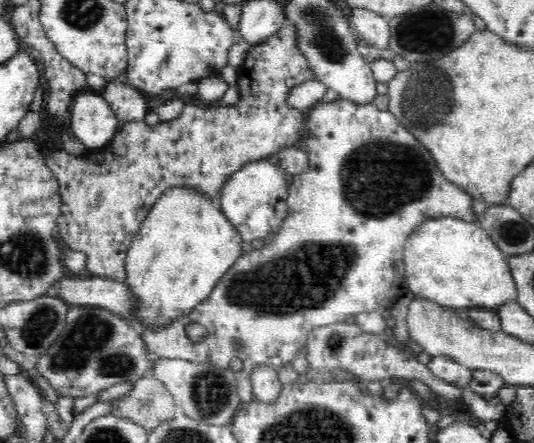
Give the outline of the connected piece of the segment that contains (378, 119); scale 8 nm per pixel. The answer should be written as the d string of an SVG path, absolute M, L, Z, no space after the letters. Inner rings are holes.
M339 96L332 102L320 102L316 104L316 106L311 109L305 110L305 114L305 128L309 135L304 150L307 152L309 158L309 167L308 170L302 174L289 177L286 198L288 212L282 222L282 226L278 228L276 236L272 241L264 244L262 248L258 248L257 250L246 246L244 253L232 264L232 268L224 274L223 278L218 282L218 285L210 292L210 296L206 296L206 300L202 300L200 304L196 304L186 316L178 316L178 320L172 320L168 325L139 324L136 316L133 316L133 312L137 311L139 305L137 304L137 297L133 296L133 291L129 288L130 286L126 285L126 282L114 281L104 277L91 277L87 280L69 280L63 278L54 284L52 294L58 296L65 303L69 302L73 305L94 304L94 306L112 311L116 315L124 318L124 320L127 320L127 322L137 324L141 337L144 339L145 345L147 346L147 350L158 354L160 358L189 360L193 363L210 363L216 365L216 367L220 367L222 370L229 370L228 367L229 364L232 364L232 360L240 358L240 360L242 360L242 369L234 373L234 379L236 379L237 393L242 402L252 400L251 372L254 370L254 367L274 367L274 369L278 370L284 364L296 358L299 353L298 351L306 344L306 339L309 334L318 327L344 322L348 316L356 316L362 312L382 312L385 309L390 309L396 299L407 291L403 259L405 239L410 236L422 222L428 219L452 216L452 218L459 218L468 222L478 221L479 218L474 216L474 211L472 210L472 202L474 199L458 185L450 182L442 172L440 172L431 152L416 140L411 132L407 128L404 128L389 110L382 111L373 103L352 103L350 100L343 99ZM188 324L202 324L207 330L204 340L194 342L184 330L184 326L188 326Z

